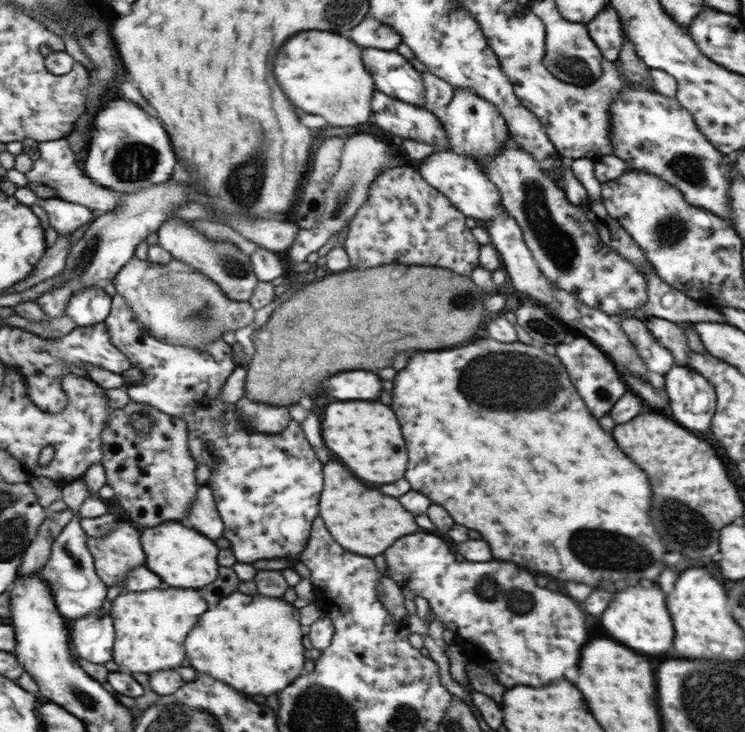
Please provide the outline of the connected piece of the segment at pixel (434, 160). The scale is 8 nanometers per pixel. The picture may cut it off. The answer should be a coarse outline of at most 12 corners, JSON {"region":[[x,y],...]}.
{"region":[[451,151],[419,162],[419,174],[468,218],[504,210],[475,160]]}

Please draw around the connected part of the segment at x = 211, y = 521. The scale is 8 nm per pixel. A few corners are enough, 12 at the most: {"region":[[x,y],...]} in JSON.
{"region":[[199,487],[185,522],[207,538],[225,527],[210,487]]}

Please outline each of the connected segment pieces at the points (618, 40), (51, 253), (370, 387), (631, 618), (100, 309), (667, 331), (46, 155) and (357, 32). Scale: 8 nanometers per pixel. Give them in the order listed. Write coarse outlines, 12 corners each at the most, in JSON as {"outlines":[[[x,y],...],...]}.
{"outlines":[[[614,7],[585,25],[603,60],[615,61],[625,34]],[[71,234],[58,236],[23,284],[6,294],[25,292],[60,276],[71,251]],[[365,370],[335,374],[327,394],[377,400],[381,380]],[[657,588],[613,596],[601,626],[645,654],[671,650],[673,626]],[[103,287],[74,294],[65,308],[77,327],[105,322],[112,297]],[[664,318],[642,320],[649,334],[667,348],[674,365],[688,367],[685,331]],[[70,138],[40,142],[27,182],[100,214],[122,195],[96,185]],[[363,18],[351,31],[360,47],[395,51],[399,34],[375,18]]]}

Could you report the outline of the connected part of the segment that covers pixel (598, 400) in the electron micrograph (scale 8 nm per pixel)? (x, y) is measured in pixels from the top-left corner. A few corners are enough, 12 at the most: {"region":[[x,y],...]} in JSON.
{"region":[[587,338],[556,344],[595,418],[625,392],[613,364]]}

